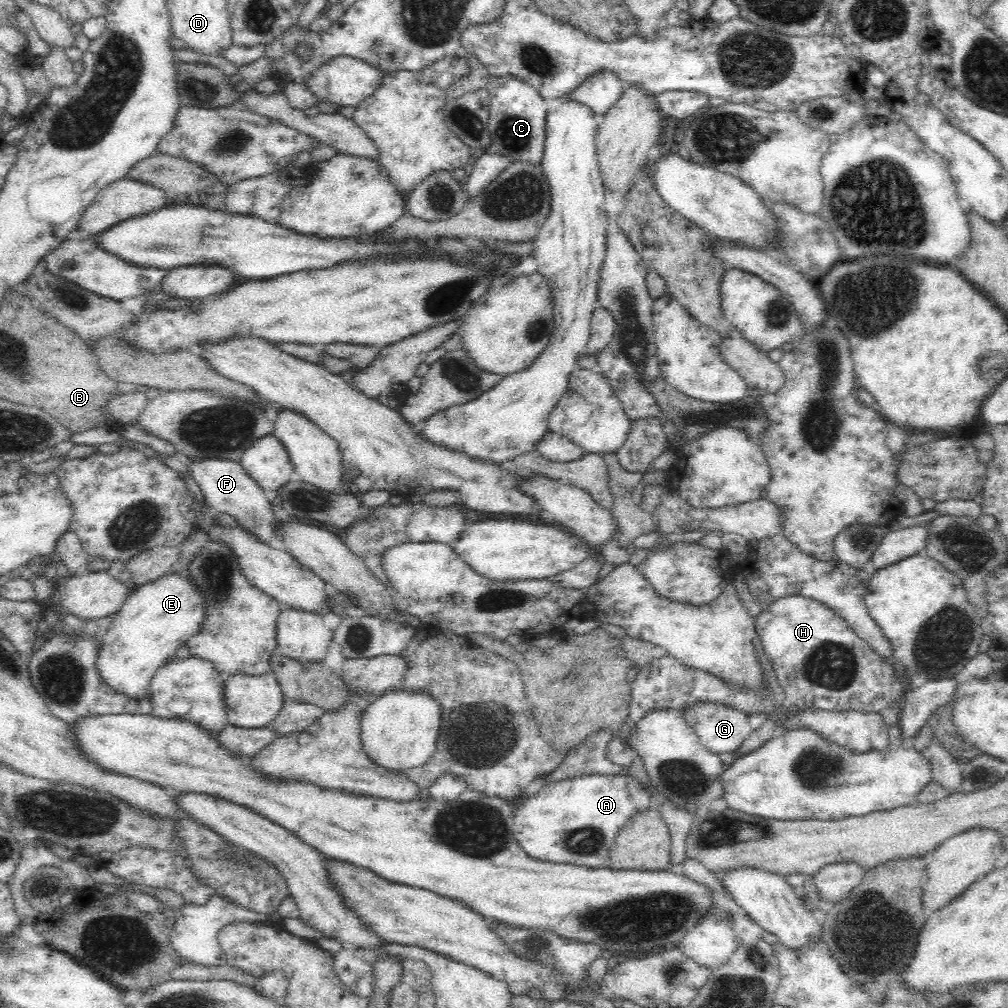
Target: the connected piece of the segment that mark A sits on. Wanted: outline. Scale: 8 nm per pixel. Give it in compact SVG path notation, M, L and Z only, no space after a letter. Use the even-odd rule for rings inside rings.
M590 774L545 784L533 797L518 803L514 807L512 831L530 858L546 863L606 868L608 852L618 830L637 813L650 809L650 804L651 796L632 776ZM564 828L570 828L570 832L564 832Z

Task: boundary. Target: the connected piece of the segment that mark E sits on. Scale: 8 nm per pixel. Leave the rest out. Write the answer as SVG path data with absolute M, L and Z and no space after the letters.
M170 573L130 592L99 642L96 668L106 687L134 701L147 697L156 671L200 630L205 600L192 581Z

